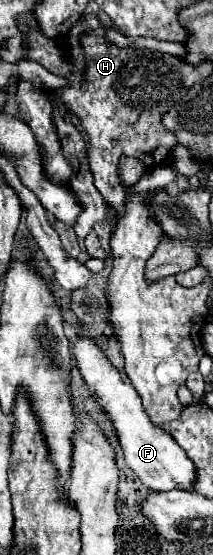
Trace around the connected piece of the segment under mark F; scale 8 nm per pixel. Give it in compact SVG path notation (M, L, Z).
M78 336L74 342L74 356L78 360L78 368L82 378L86 380L88 388L98 396L100 406L106 410L114 428L118 432L120 446L124 450L126 464L134 470L134 474L152 490L168 492L168 490L194 490L196 482L196 468L194 462L186 456L186 452L176 444L176 440L160 426L154 426L144 412L140 394L134 386L122 382L120 372L110 364L110 360L102 354L102 350L92 344L88 336Z

